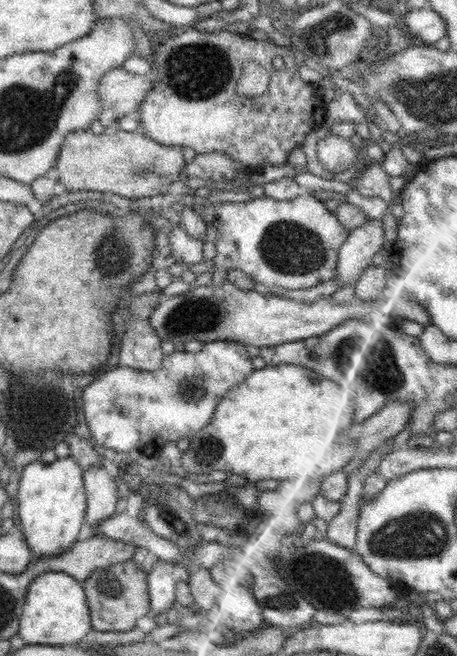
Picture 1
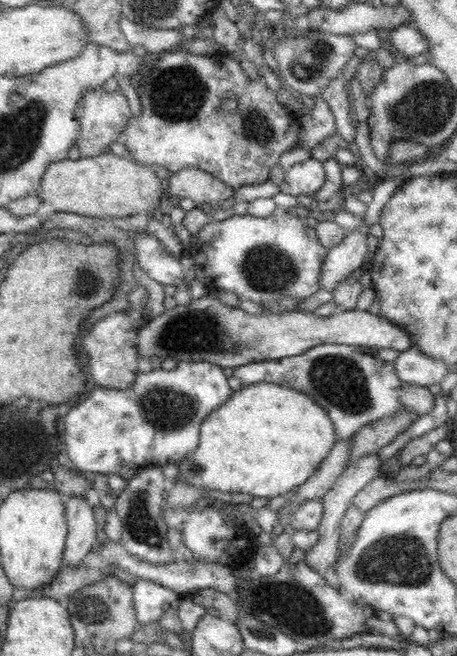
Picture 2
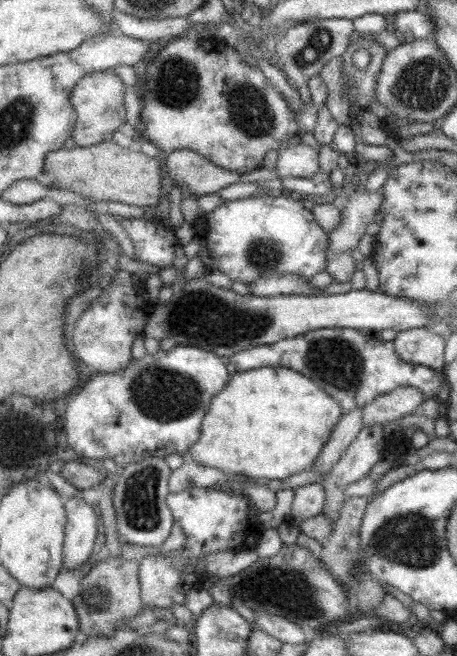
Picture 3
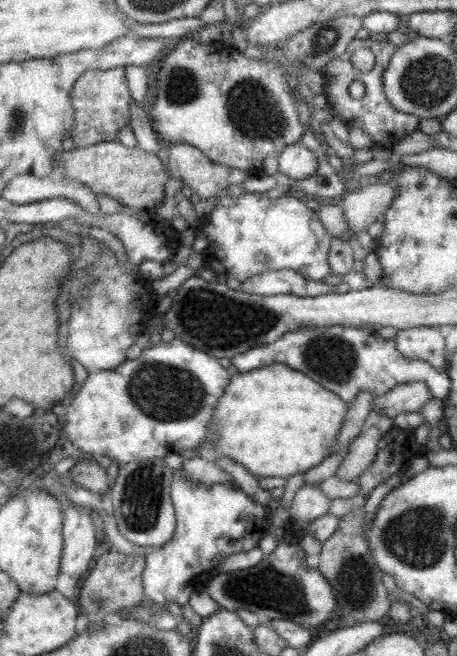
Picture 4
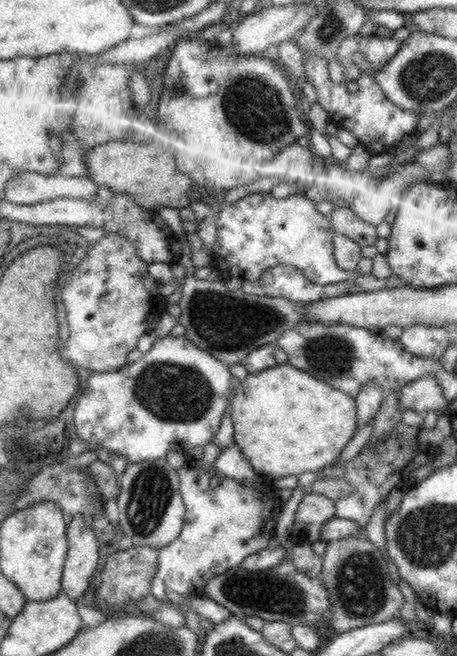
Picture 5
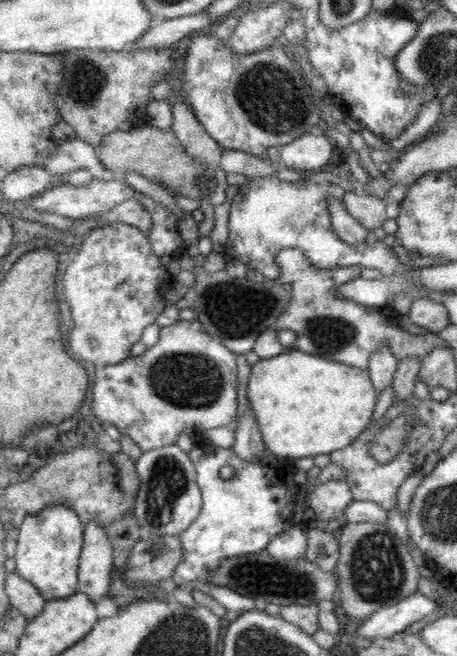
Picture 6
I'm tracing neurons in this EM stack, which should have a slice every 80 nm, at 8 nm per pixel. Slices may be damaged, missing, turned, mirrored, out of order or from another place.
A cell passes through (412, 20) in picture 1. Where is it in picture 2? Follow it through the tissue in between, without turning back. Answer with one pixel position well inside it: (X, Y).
(407, 42)

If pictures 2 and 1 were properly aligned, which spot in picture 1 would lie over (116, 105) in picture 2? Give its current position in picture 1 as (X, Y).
(143, 83)

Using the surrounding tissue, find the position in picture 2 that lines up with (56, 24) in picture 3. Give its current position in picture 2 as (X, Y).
(65, 35)

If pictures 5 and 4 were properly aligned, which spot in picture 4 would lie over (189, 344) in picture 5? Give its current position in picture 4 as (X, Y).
(184, 343)

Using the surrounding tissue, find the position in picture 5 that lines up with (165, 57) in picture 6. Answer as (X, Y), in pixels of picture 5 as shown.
(157, 65)

